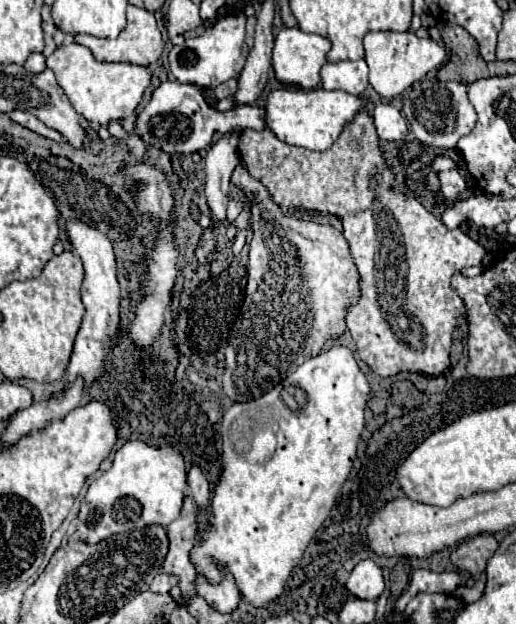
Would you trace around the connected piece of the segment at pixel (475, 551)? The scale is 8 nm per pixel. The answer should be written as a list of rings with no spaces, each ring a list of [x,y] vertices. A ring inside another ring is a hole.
[[[479,534],[475,538],[465,540],[453,554],[451,554],[451,562],[455,566],[459,566],[459,570],[469,572],[473,576],[483,574],[487,568],[489,558],[495,554],[497,550],[497,540],[491,534]]]

